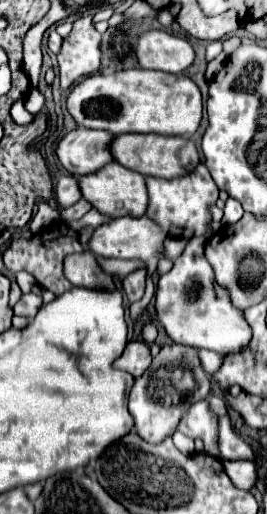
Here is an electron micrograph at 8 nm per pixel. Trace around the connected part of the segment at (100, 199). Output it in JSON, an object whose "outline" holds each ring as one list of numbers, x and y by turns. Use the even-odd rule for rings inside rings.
{"outline":[[110,162,102,166,100,170,92,174,78,176,78,188,86,202,92,204,100,214,108,218,120,218,120,216,142,216,146,212,146,182,142,174,134,174,132,170,126,170,124,166,118,166,116,162]]}

